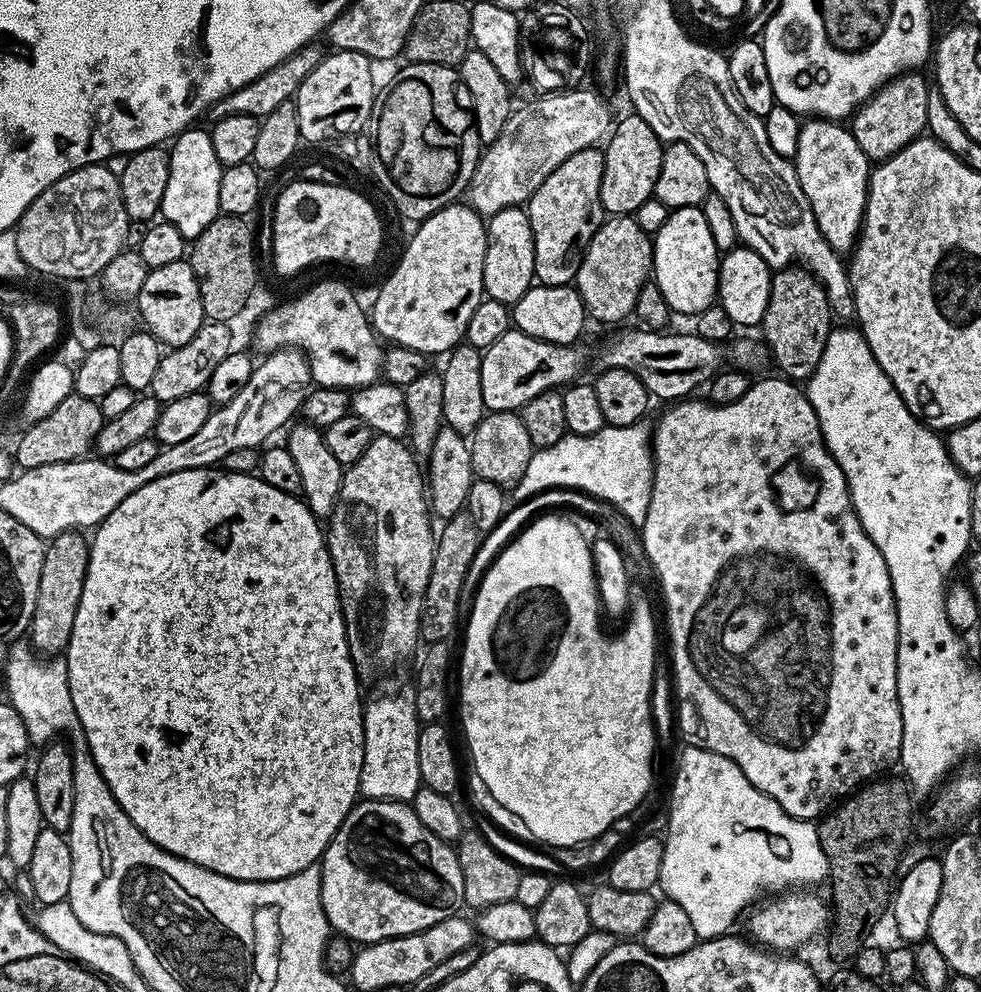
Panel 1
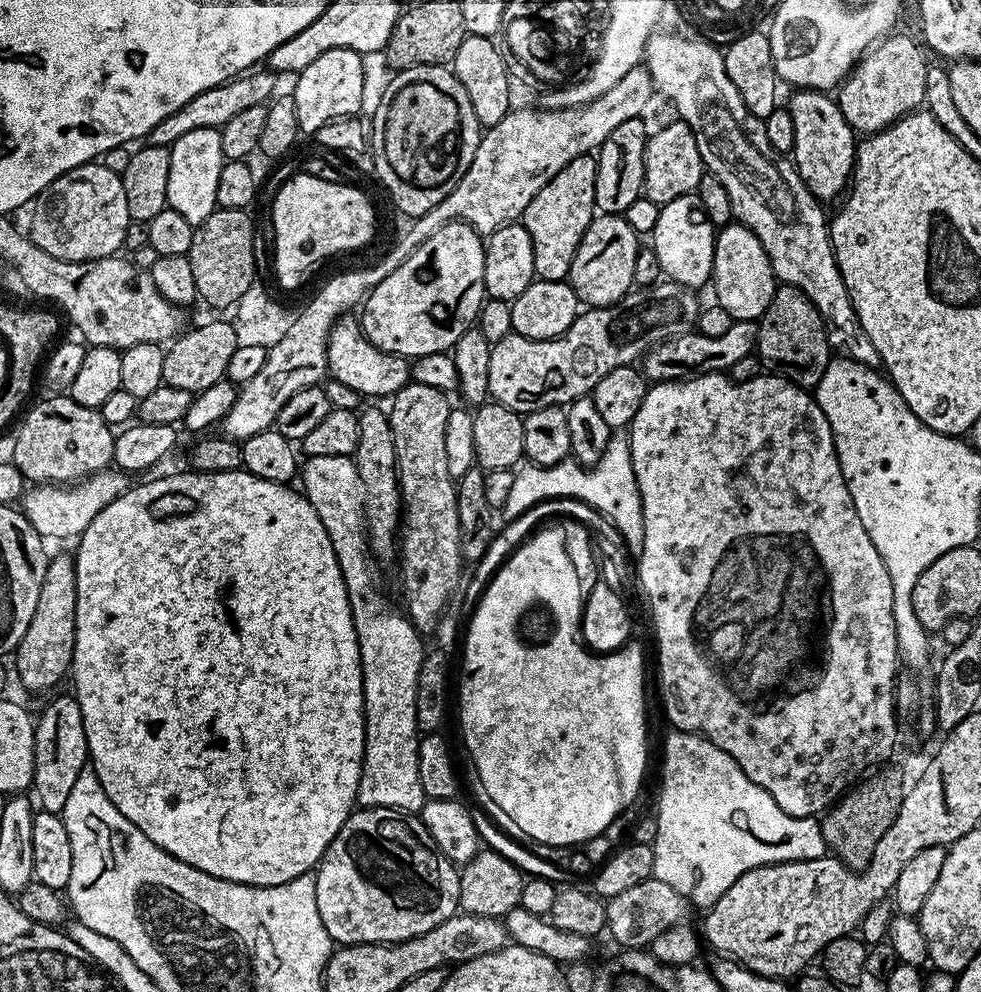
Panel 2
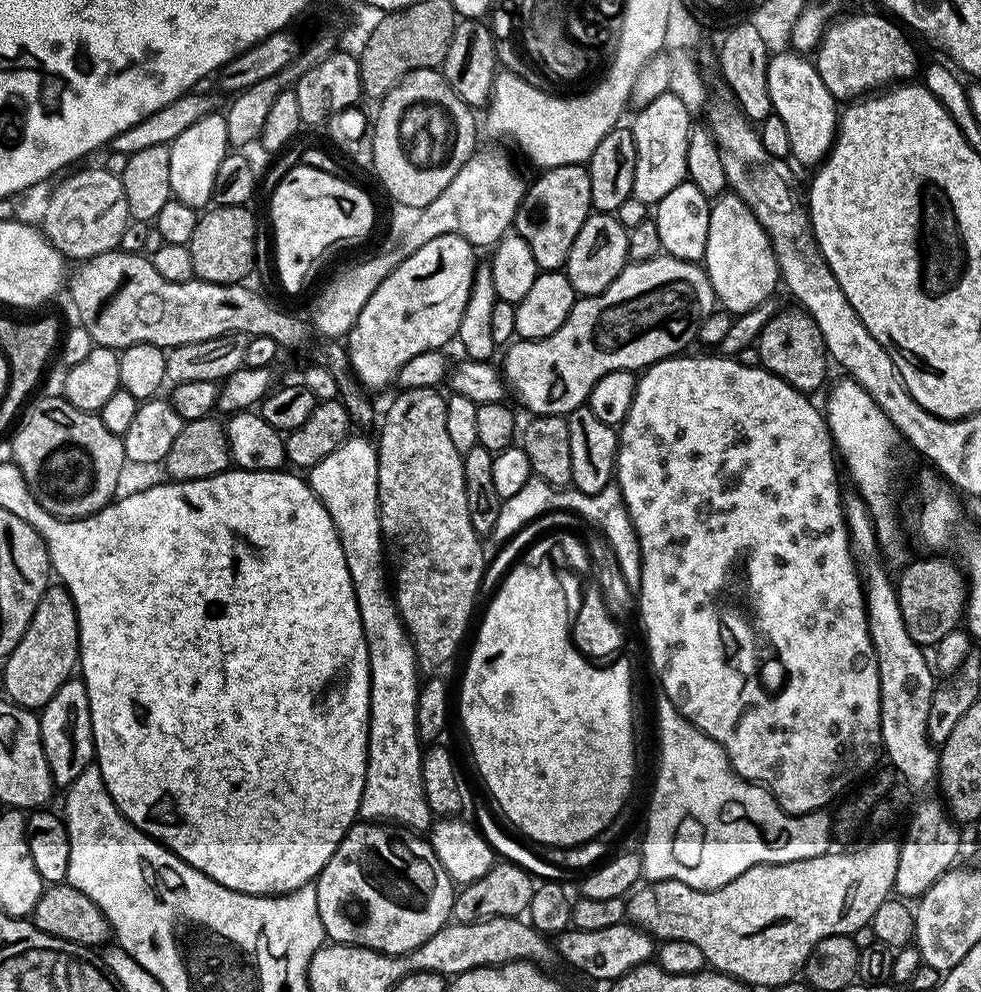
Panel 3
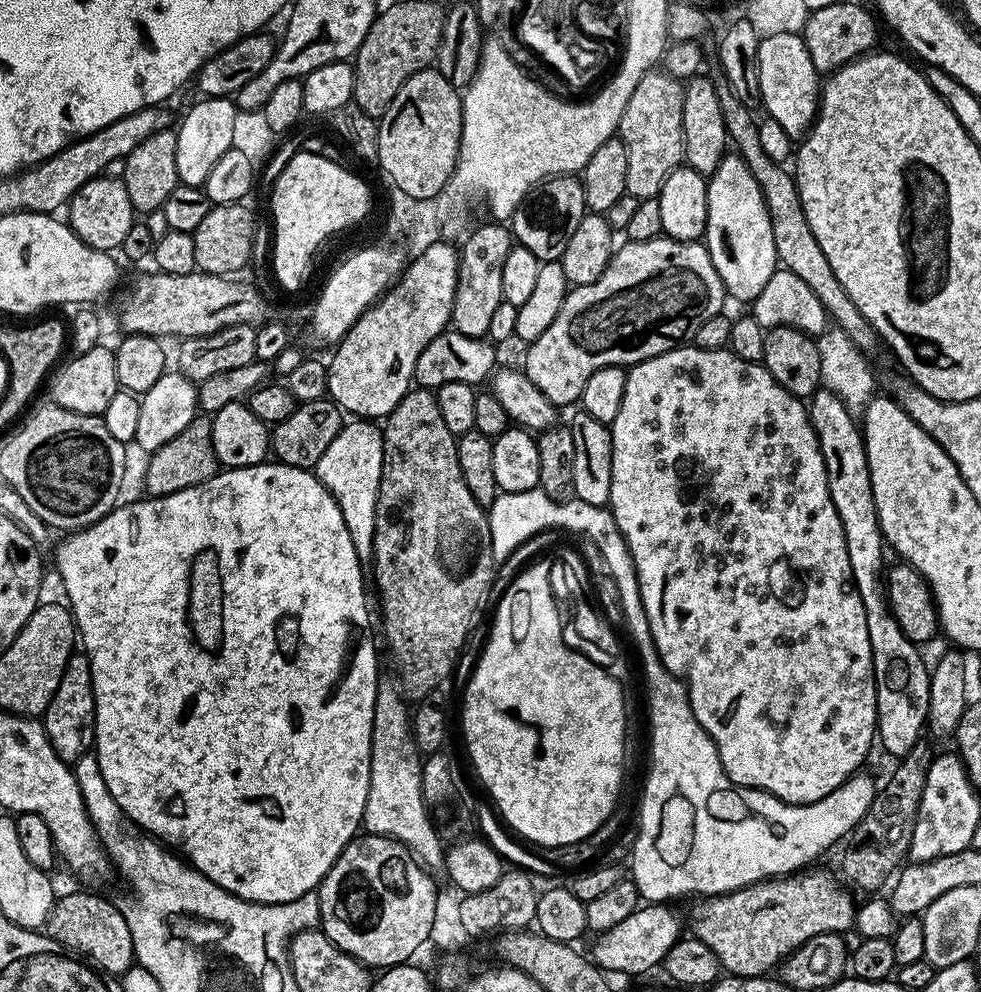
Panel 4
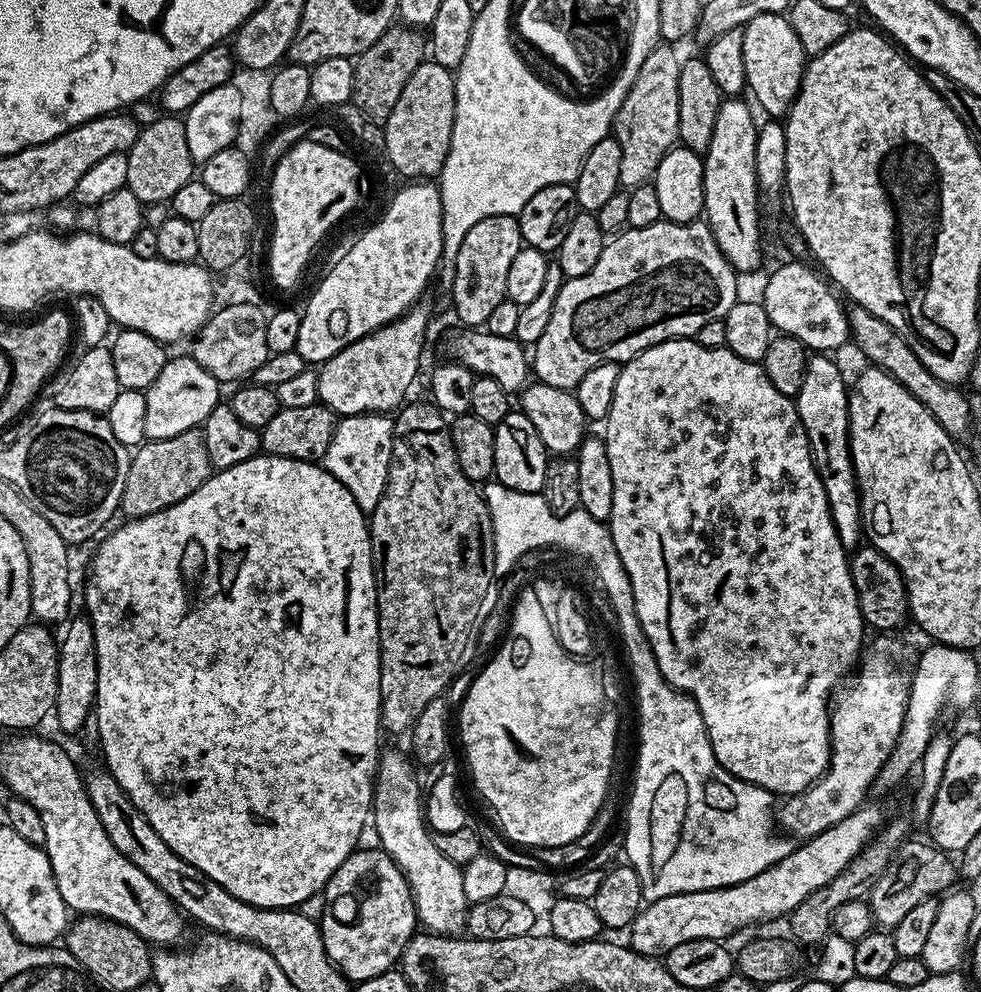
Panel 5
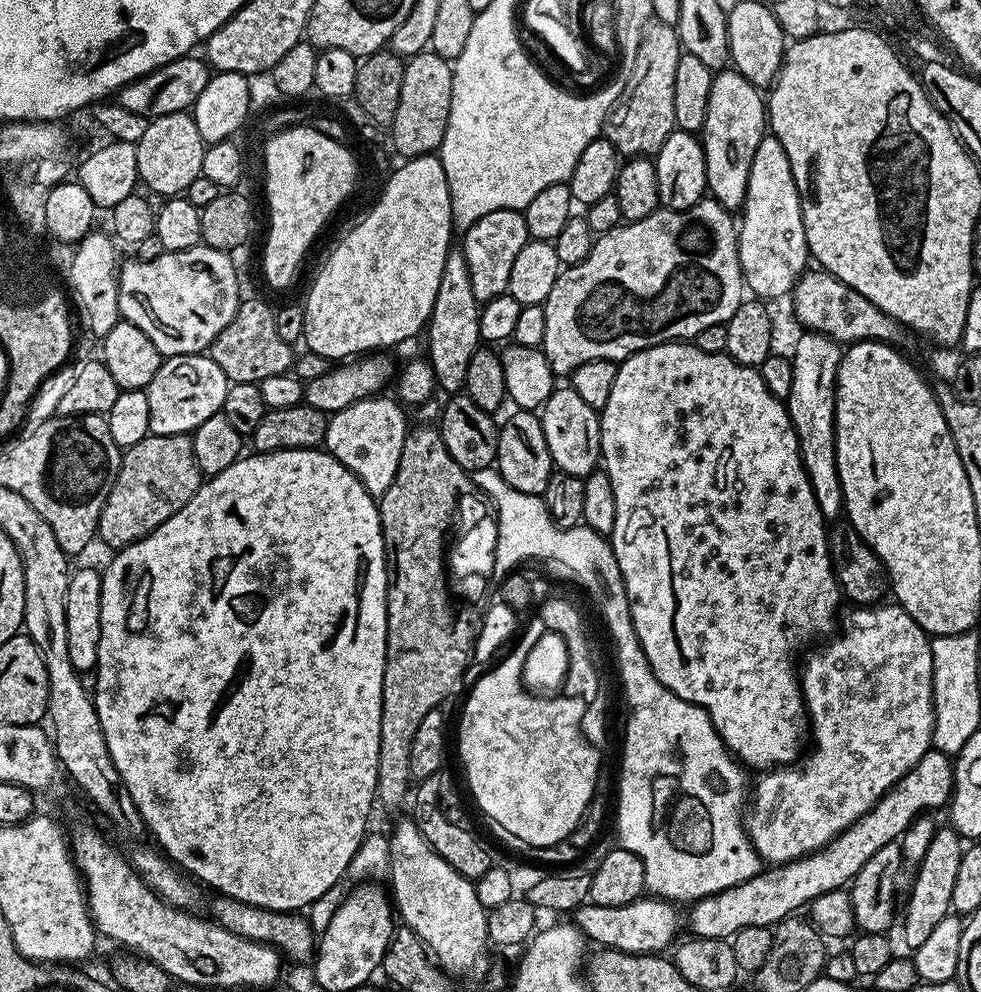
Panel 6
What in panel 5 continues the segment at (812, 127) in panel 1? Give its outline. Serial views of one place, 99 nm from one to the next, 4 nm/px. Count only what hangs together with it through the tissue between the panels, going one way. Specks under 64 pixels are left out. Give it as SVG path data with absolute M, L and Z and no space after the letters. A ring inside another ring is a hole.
M778 12L758 14L743 29L742 59L746 61L747 91L752 92L751 99L760 103L762 111L772 115L769 117L787 117L804 77L806 53L802 42L798 42L798 34L794 34L787 15Z

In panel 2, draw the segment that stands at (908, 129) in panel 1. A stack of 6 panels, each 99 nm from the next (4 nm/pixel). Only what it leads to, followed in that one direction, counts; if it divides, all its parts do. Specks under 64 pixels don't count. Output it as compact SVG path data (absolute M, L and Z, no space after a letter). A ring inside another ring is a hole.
M889 34L880 43L873 44L838 85L838 91L834 96L836 105L842 110L842 118L846 118L848 125L857 134L881 132L895 120L901 120L908 113L924 108L926 70L930 67L930 60L924 57L925 49L919 43L916 45L908 36L896 35Z

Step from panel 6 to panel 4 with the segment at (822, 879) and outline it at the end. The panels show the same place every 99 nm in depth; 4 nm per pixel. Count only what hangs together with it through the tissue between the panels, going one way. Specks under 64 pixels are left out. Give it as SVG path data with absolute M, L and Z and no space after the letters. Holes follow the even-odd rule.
M648 902L636 909L634 914L630 914L630 918L626 918L622 922L618 922L618 926L614 926L611 930L599 933L595 937L596 945L590 951L590 959L597 968L605 973L625 972L628 976L640 976L643 972L648 972L651 968L659 969L663 965L666 954L670 950L670 946L674 946L676 941L681 939L680 920L671 912L671 907L665 906L660 902Z

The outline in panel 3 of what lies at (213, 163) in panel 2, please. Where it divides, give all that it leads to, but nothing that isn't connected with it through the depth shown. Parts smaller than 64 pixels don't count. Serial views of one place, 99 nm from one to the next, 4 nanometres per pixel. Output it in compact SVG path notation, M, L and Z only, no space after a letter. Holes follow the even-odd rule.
M223 115L198 118L194 126L178 134L178 138L174 138L170 145L170 190L173 197L186 202L186 206L191 208L207 209L213 203L214 174L218 174L218 166L222 166L222 158L226 158L229 151Z

